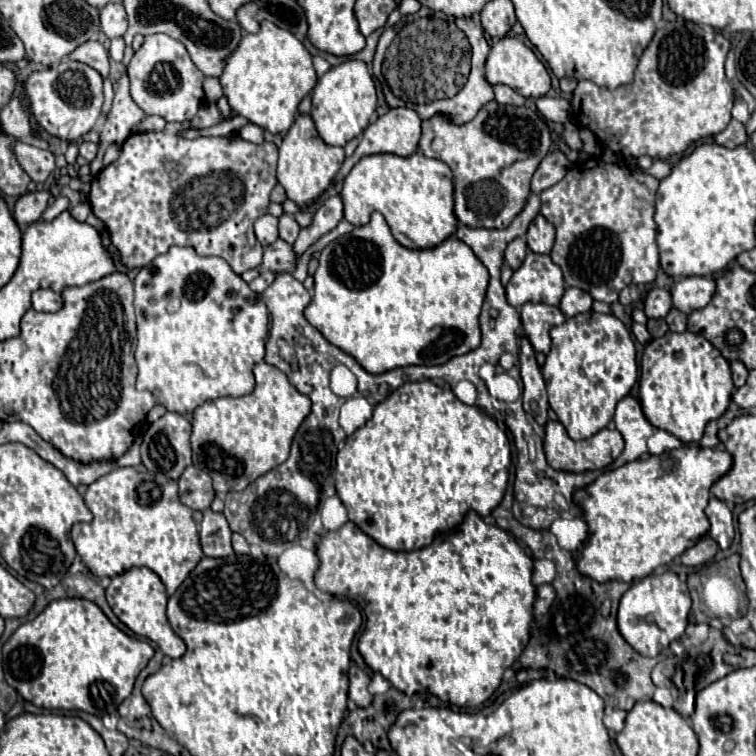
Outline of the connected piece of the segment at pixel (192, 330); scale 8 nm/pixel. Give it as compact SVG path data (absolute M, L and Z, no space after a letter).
M171 247L165 255L159 255L149 265L141 267L133 283L135 283L135 313L137 313L135 361L137 361L137 367L139 367L139 377L137 377L137 389L139 391L145 391L145 389L151 391L167 411L181 413L181 415L193 413L207 399L241 397L241 395L247 395L247 393L253 391L253 387L255 387L253 367L259 361L263 361L263 357L265 357L265 341L267 341L267 333L269 333L269 311L267 311L261 295L251 291L249 285L237 273L233 273L233 269L229 267L229 263L225 259L221 259L221 257L201 257L201 255L195 253L193 247Z

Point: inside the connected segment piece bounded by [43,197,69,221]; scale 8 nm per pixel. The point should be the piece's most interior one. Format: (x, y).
(60, 204)

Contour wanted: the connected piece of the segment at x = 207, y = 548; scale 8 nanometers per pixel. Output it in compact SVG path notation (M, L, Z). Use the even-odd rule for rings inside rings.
M205 509L203 519L199 523L199 537L201 537L203 553L207 557L227 557L233 553L231 529L223 513Z

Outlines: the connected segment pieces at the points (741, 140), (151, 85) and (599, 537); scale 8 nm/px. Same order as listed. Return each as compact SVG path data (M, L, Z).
M731 119L731 123L715 137L715 143L725 145L725 147L737 147L737 145L745 145L747 135L745 135L745 125Z
M163 33L145 37L145 43L127 65L127 75L131 99L145 115L159 115L165 121L189 121L205 99L203 73L193 65L185 45Z
M685 445L661 455L649 455L637 461L629 461L617 469L605 471L585 489L573 493L575 505L581 509L587 523L589 537L579 549L577 571L597 583L613 579L633 581L651 575L659 565L671 563L685 549L693 547L709 531L705 507L709 501L711 485L731 469L731 455L723 447L705 449L699 445Z

